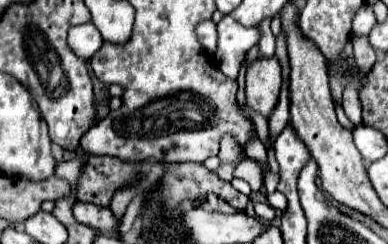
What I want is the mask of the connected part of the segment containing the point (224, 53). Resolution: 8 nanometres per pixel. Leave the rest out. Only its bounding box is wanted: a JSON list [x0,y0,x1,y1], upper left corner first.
[215,16,259,78]

